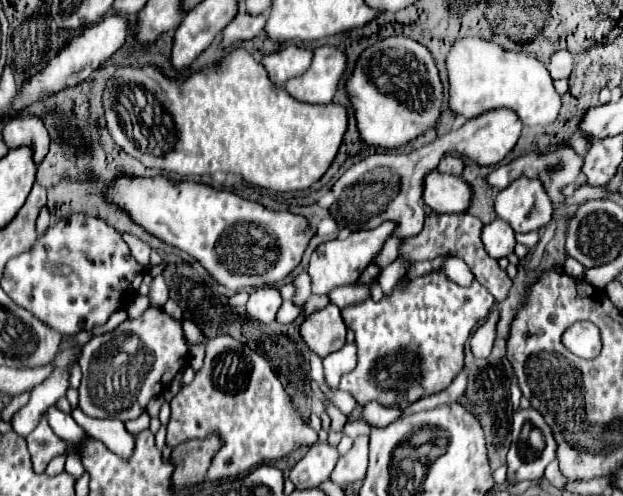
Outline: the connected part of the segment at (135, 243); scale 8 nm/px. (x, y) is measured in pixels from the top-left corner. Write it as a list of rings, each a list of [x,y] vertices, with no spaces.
[[[122,233],[122,239],[128,243],[128,247],[130,247],[130,251],[132,251],[132,255],[134,255],[134,259],[142,265],[142,267],[146,267],[146,263],[148,263],[148,259],[150,259],[150,245],[148,243],[144,243],[142,239],[138,239],[138,237],[134,237],[134,235],[130,235],[130,233]]]

